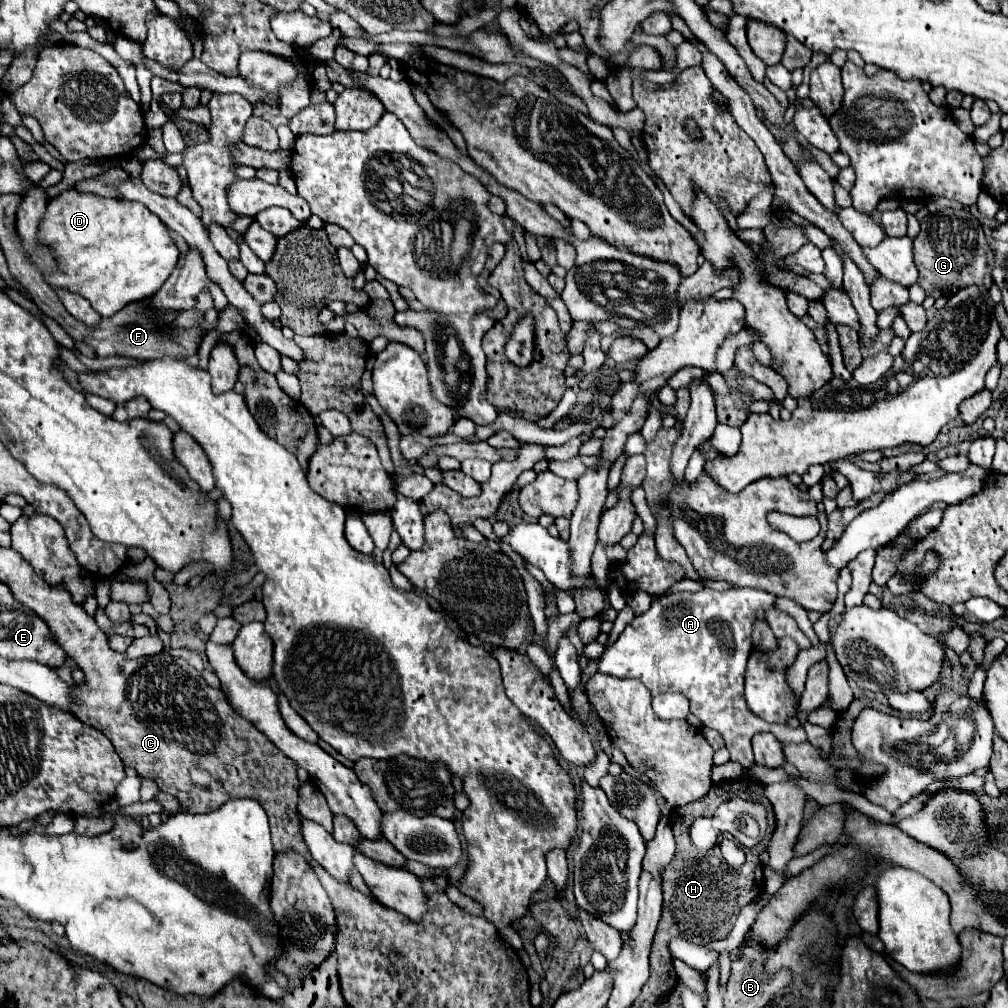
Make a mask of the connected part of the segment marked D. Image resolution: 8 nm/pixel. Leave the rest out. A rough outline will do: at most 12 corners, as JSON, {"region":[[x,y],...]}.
{"region":[[67,190],[45,280],[101,316],[151,298],[181,254],[145,204]]}

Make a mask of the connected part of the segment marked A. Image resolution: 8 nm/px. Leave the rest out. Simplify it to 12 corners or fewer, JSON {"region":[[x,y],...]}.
{"region":[[703,588],[653,600],[599,672],[685,694],[754,763],[751,738],[807,741],[743,698],[755,612],[777,596]]}

